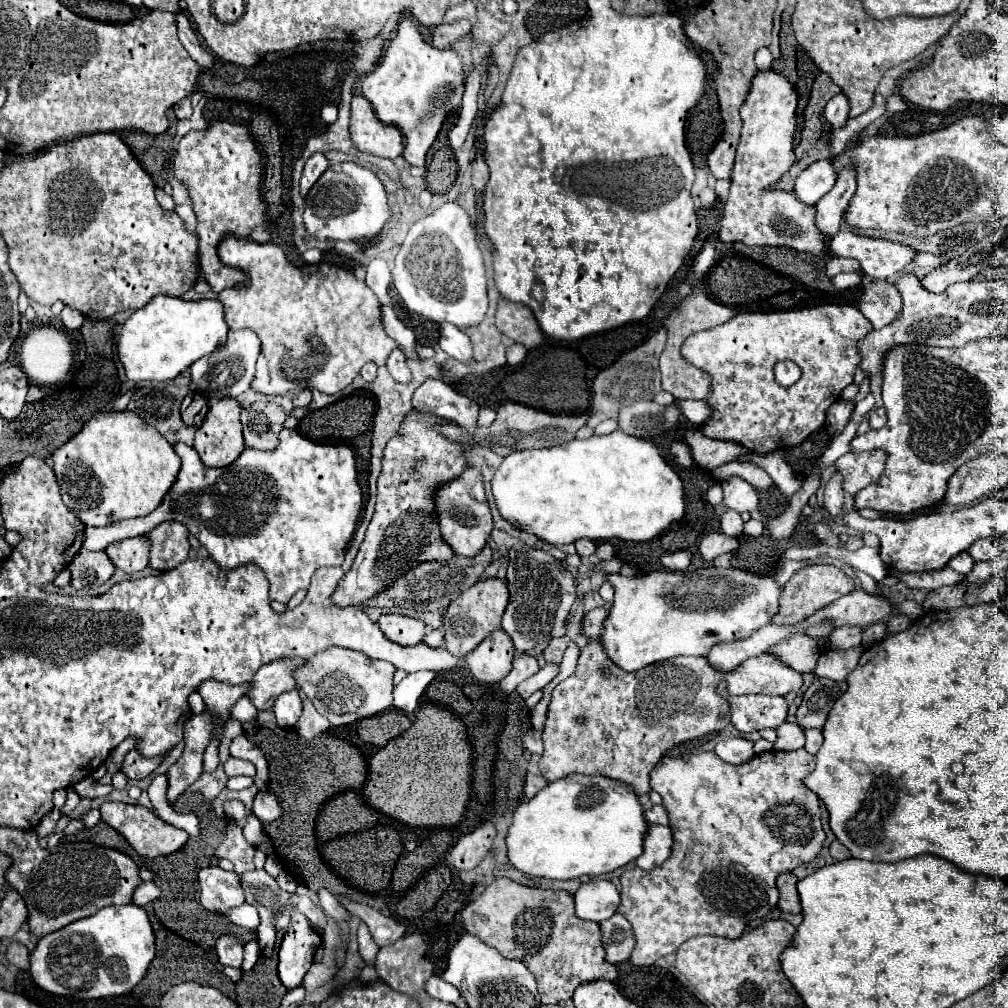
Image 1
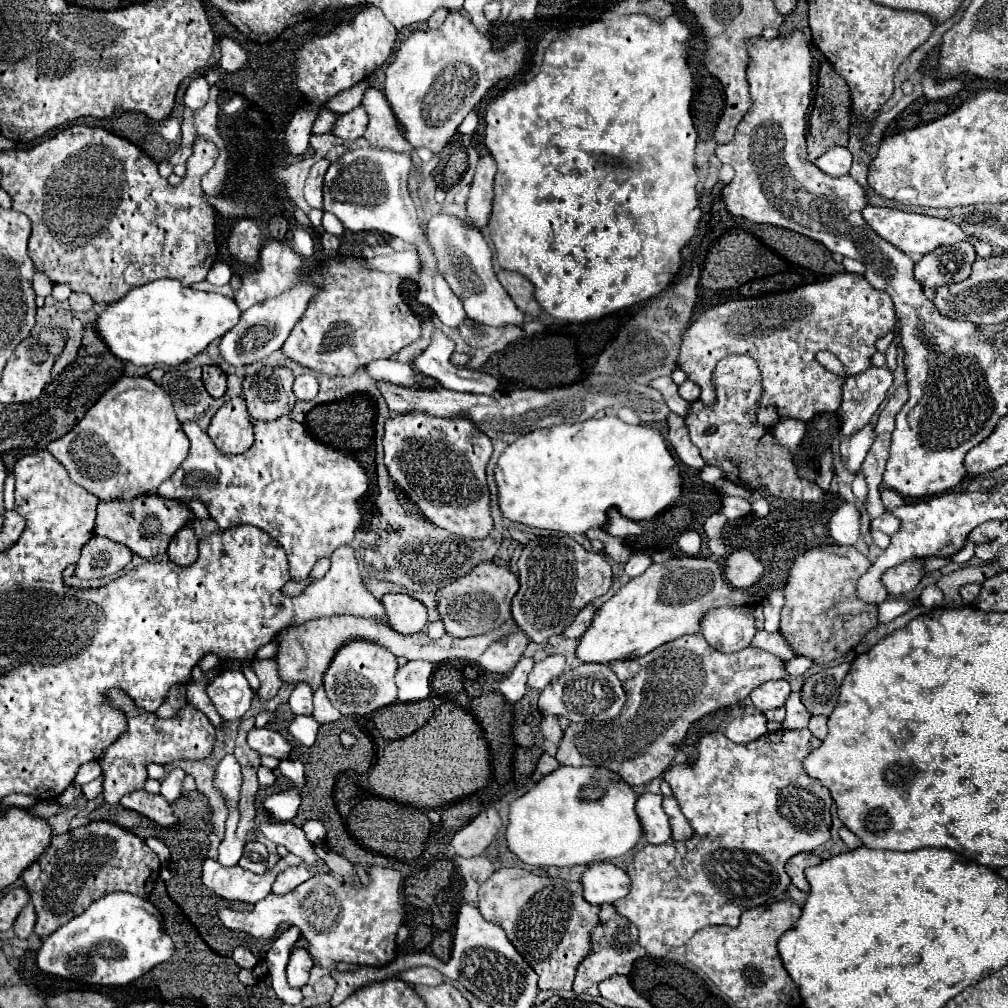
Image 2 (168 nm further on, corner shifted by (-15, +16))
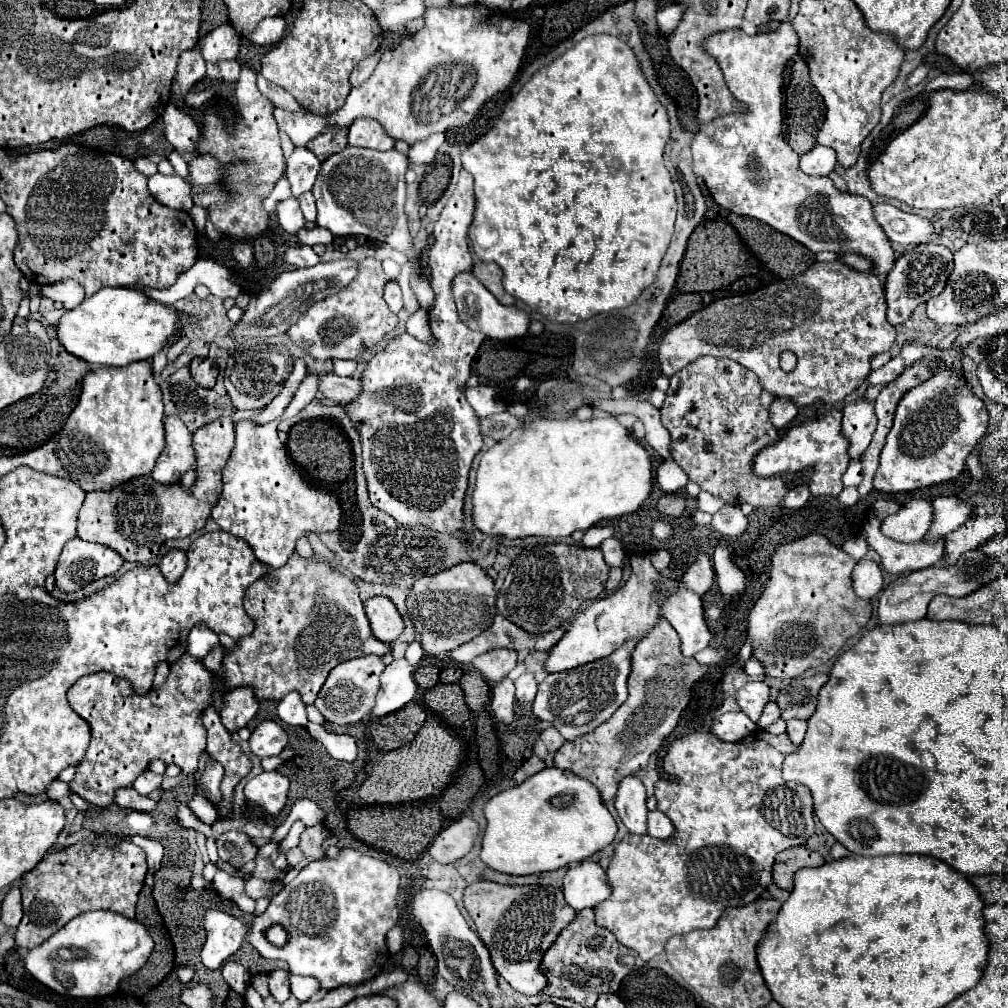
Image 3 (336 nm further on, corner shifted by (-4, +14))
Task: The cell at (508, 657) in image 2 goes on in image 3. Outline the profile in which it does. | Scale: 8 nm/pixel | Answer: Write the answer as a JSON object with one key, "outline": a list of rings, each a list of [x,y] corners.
{"outline":[[[507,648],[489,650],[473,660],[473,666],[493,684],[501,682],[517,664],[517,652]]]}

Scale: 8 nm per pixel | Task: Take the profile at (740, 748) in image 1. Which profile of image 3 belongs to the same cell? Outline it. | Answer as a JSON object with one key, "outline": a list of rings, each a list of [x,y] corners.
{"outline":[[[727,712],[713,722],[713,734],[725,742],[737,742],[755,730],[757,726],[743,712]]]}

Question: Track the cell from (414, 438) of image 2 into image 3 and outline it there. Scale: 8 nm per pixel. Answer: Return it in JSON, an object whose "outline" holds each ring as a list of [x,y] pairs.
{"outline":[[[461,170],[461,178],[459,178],[459,184],[453,192],[453,196],[449,198],[449,202],[445,204],[439,220],[435,222],[433,226],[433,238],[427,246],[427,266],[429,266],[429,272],[431,272],[431,288],[433,288],[433,306],[429,308],[429,328],[431,328],[431,334],[435,338],[435,344],[427,344],[427,342],[421,342],[409,334],[399,334],[395,338],[391,338],[387,342],[387,346],[377,352],[365,366],[363,370],[363,376],[361,376],[361,394],[353,400],[353,402],[347,402],[343,408],[347,410],[349,418],[357,424],[357,432],[361,436],[361,442],[363,442],[363,472],[365,472],[365,478],[367,478],[367,490],[369,490],[369,500],[373,506],[377,506],[379,510],[387,512],[389,516],[393,516],[399,524],[405,524],[405,526],[425,526],[425,528],[431,528],[431,530],[437,530],[437,532],[445,532],[445,534],[453,534],[457,530],[463,528],[463,496],[465,496],[465,490],[467,490],[467,478],[469,478],[469,468],[471,468],[471,462],[473,458],[477,456],[477,452],[481,450],[483,446],[483,436],[481,436],[481,430],[479,430],[479,418],[475,416],[473,408],[469,406],[467,398],[465,398],[465,384],[471,376],[471,364],[473,364],[473,358],[475,358],[475,352],[479,350],[481,342],[483,342],[483,334],[481,332],[473,332],[471,328],[467,328],[461,320],[459,320],[459,314],[457,314],[457,306],[453,302],[453,290],[451,290],[451,284],[453,284],[453,278],[461,272],[467,272],[471,270],[471,256],[469,256],[469,246],[467,246],[467,232],[469,232],[469,224],[473,220],[473,178]]]}

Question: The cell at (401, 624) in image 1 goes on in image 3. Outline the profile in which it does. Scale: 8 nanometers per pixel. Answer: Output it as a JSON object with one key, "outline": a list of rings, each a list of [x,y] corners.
{"outline":[[[375,596],[367,600],[367,618],[371,624],[371,632],[381,642],[393,642],[403,632],[403,618],[399,616],[395,604],[389,598]]]}

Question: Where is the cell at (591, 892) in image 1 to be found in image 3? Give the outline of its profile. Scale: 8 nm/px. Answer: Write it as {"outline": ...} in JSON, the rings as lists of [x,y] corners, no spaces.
{"outline":[[[585,860],[579,862],[577,866],[571,866],[563,878],[565,902],[577,912],[583,908],[593,908],[603,900],[607,900],[609,894],[611,886],[607,882],[605,870],[593,860]]]}

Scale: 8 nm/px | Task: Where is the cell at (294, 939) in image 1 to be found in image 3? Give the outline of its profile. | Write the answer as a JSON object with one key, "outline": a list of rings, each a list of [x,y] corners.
{"outline":[[[275,970],[269,974],[269,992],[275,998],[275,1002],[285,1002],[291,992],[289,992],[289,972],[285,970]]]}

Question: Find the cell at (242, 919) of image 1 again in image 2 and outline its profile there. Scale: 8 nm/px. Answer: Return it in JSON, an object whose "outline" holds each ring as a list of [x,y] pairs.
{"outline":[[[372,868],[370,870],[370,886],[362,884],[340,884],[332,874],[316,874],[310,880],[302,882],[288,894],[268,894],[264,900],[258,900],[252,911],[234,911],[224,908],[217,915],[225,927],[231,930],[248,932],[256,938],[272,938],[280,924],[298,926],[302,936],[308,940],[308,950],[314,956],[316,966],[332,966],[334,962],[352,962],[352,964],[368,964],[368,966],[384,966],[396,956],[396,930],[404,920],[404,910],[400,912],[400,872],[390,868]]]}

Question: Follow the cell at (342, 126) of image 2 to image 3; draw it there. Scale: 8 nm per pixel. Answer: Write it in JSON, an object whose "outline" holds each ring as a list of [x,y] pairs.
{"outline":[[[471,4],[471,6],[445,6],[445,8],[427,8],[423,14],[425,26],[411,38],[405,38],[399,46],[393,50],[387,50],[373,74],[367,78],[365,84],[359,88],[351,88],[345,106],[337,110],[337,114],[331,116],[315,116],[307,112],[289,112],[279,106],[275,106],[273,116],[279,126],[279,130],[285,130],[287,136],[295,146],[305,146],[309,140],[313,140],[317,134],[321,134],[327,126],[349,126],[359,116],[371,116],[381,122],[385,132],[395,140],[405,140],[407,144],[415,144],[417,140],[425,140],[433,132],[445,132],[459,126],[471,126],[473,118],[479,116],[479,110],[487,100],[491,100],[495,94],[509,88],[513,82],[527,40],[529,40],[529,24],[519,18],[511,18],[507,14],[501,14],[499,10],[487,8],[483,4]]]}

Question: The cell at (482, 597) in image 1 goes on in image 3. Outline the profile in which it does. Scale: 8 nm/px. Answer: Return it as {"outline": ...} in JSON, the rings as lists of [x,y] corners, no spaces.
{"outline":[[[473,562],[451,566],[415,582],[407,594],[407,612],[425,654],[441,656],[487,630],[495,616],[495,598],[493,580]]]}

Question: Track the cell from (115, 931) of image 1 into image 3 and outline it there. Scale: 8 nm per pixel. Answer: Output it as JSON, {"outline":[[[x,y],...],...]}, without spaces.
{"outline":[[[97,910],[79,914],[41,946],[29,950],[25,968],[37,982],[61,996],[95,998],[115,992],[125,976],[131,976],[147,962],[151,950],[153,940],[143,924],[111,910]]]}

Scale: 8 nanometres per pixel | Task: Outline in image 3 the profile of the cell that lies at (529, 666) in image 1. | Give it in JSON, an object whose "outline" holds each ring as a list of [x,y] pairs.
{"outline":[[[503,678],[499,684],[493,686],[491,692],[491,716],[501,724],[511,724],[515,718],[513,704],[515,704],[515,686],[509,678]]]}

